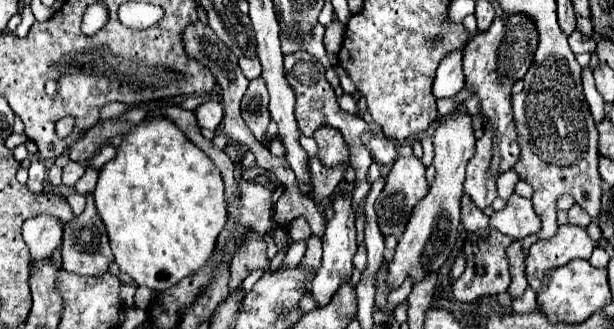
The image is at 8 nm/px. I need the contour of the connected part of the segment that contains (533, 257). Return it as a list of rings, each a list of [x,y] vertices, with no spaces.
[[[564,224],[558,234],[550,240],[538,240],[530,246],[530,252],[524,262],[528,284],[540,292],[546,286],[550,272],[562,264],[568,264],[574,258],[590,258],[594,248],[592,238],[586,228]]]

